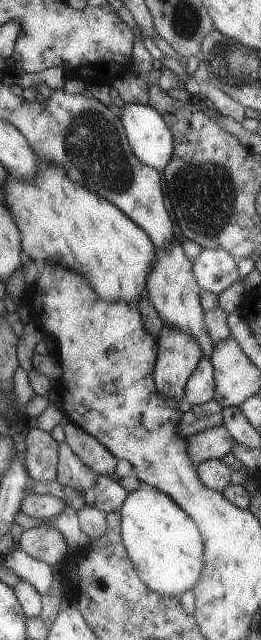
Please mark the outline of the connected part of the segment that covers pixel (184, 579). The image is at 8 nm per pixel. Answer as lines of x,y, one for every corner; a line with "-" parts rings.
146,486
144,489
128,492
123,502
120,509
123,545
126,547
127,555
134,565
139,579
153,593
159,593
161,597
181,598
185,591
195,589
195,585
199,583
199,577
201,577
201,571
203,571
203,545
205,543
203,543
201,532
191,516
171,497
165,495
162,491
150,488

